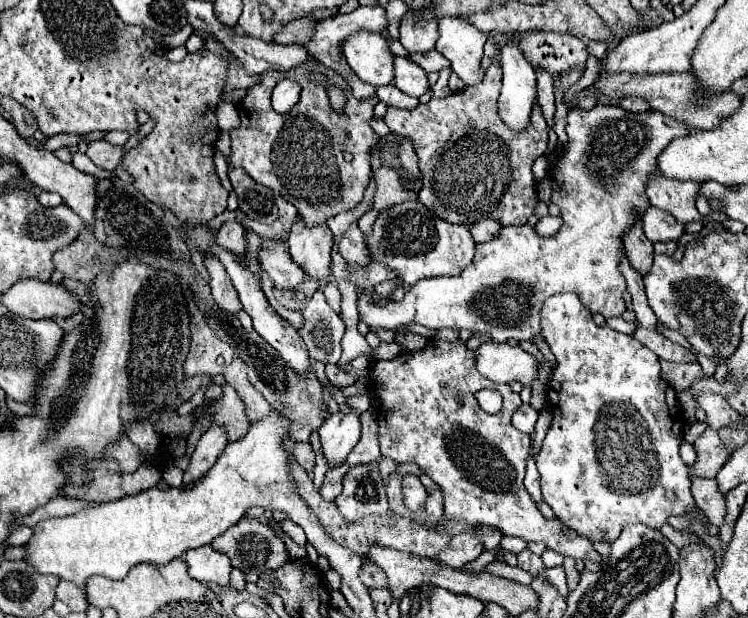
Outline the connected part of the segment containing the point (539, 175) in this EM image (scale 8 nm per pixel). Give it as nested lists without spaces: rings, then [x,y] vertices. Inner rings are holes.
[[[544,156],[537,158],[532,167],[533,175],[537,182],[540,182],[548,173],[549,163]]]

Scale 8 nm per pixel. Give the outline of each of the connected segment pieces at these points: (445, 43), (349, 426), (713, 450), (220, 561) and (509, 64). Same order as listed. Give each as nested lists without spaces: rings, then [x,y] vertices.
[[[439,17],[439,39],[435,43],[435,51],[439,51],[449,63],[451,69],[467,83],[475,85],[483,79],[483,71],[479,61],[483,57],[483,45],[487,35],[475,29],[463,17]]]
[[[349,409],[347,415],[329,415],[319,429],[319,441],[323,457],[329,465],[329,469],[335,469],[345,463],[349,451],[357,445],[361,437],[361,423],[359,413],[355,409]]]
[[[707,427],[701,437],[695,441],[695,451],[697,459],[689,467],[689,479],[693,477],[705,477],[705,479],[715,479],[719,469],[727,463],[731,453],[723,445],[719,433],[711,427]]]
[[[203,545],[187,551],[185,561],[187,561],[187,573],[191,579],[205,585],[207,583],[229,585],[229,571],[231,571],[229,557],[215,551],[211,545]]]
[[[507,41],[499,47],[499,63],[503,69],[499,115],[511,129],[523,129],[537,99],[535,67],[525,59],[519,41]]]

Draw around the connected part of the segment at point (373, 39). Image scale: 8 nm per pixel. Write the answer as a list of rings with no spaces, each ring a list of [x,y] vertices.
[[[357,31],[343,41],[343,55],[357,77],[371,85],[389,85],[393,79],[391,51],[375,31]]]

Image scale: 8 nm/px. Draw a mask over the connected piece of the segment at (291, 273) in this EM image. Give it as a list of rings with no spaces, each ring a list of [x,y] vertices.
[[[263,241],[259,249],[259,259],[263,269],[275,281],[277,289],[297,291],[299,285],[305,281],[305,273],[293,259],[287,255],[285,243],[279,241]]]

